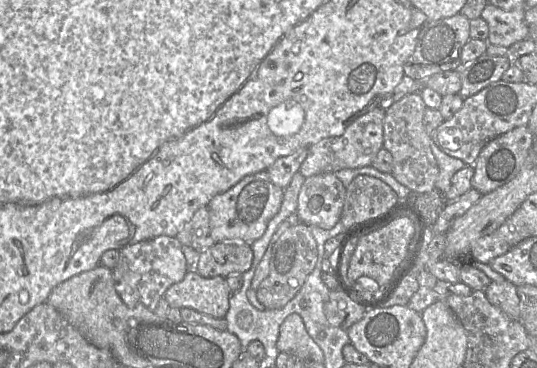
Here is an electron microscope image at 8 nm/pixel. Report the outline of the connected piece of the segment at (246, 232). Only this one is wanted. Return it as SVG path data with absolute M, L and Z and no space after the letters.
M266 170L249 175L224 193L215 195L207 207L210 233L217 242L240 242L251 245L265 232L268 222L279 212L284 189L275 185Z

